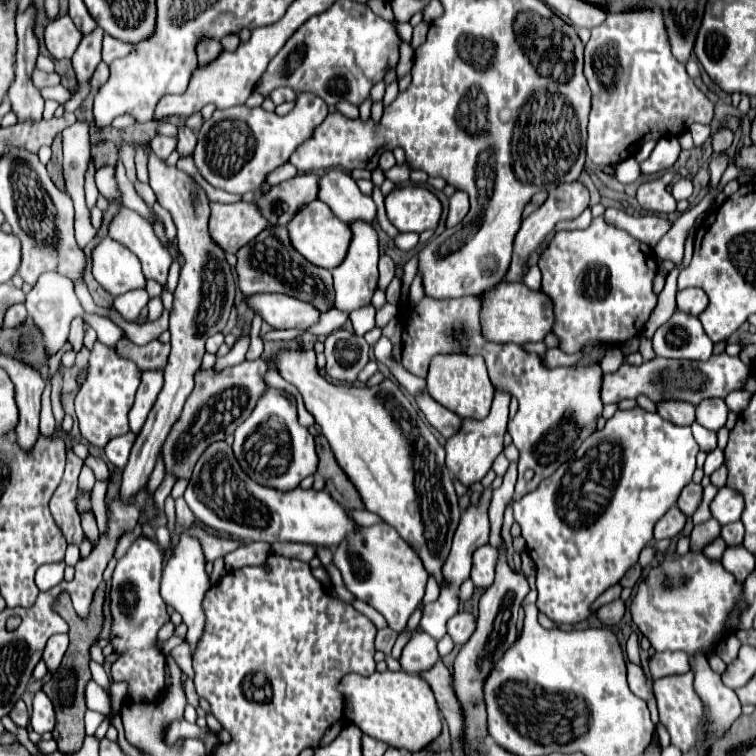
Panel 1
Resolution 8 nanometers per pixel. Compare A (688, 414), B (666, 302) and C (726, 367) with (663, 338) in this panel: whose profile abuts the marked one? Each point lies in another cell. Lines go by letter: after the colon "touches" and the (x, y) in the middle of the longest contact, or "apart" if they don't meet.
A: apart
B: touches (663, 323)
C: touches (683, 359)

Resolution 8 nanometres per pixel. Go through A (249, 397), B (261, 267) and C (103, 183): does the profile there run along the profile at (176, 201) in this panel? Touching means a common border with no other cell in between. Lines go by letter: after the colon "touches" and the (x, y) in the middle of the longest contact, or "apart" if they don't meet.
A: touches (180, 412)
B: touches (236, 277)
C: apart

